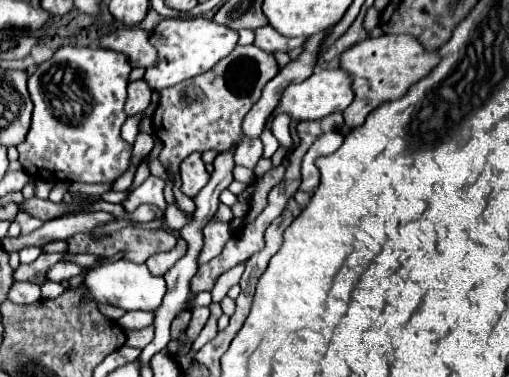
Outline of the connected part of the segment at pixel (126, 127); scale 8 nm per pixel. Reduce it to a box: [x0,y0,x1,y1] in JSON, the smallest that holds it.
[122,115,140,143]

